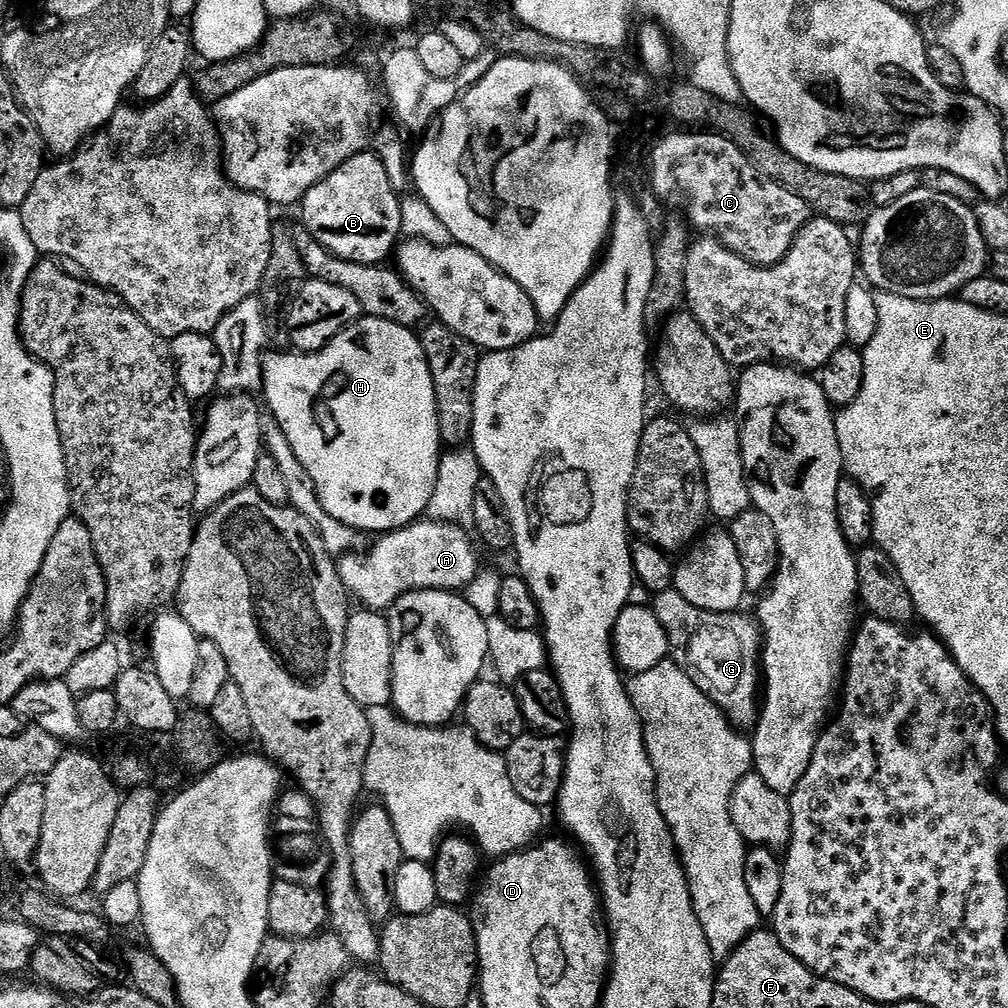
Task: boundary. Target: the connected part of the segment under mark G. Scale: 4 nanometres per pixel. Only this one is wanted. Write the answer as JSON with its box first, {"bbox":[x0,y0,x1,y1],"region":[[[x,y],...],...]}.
{"bbox":[650,591,762,730],"region":[[[678,591],[671,592],[658,592],[655,593],[654,599],[650,605],[652,613],[662,622],[662,626],[668,634],[668,645],[671,651],[674,653],[675,663],[681,665],[685,672],[688,673],[688,677],[691,678],[698,686],[698,690],[705,692],[709,698],[712,699],[715,704],[720,707],[721,712],[728,717],[730,721],[737,729],[745,730],[744,728],[751,729],[755,725],[758,719],[758,685],[762,680],[762,629],[755,619],[752,620],[748,616],[743,616],[743,611],[737,610],[734,612],[726,613],[712,613],[707,612],[704,609],[699,609],[698,606],[691,605]]]}

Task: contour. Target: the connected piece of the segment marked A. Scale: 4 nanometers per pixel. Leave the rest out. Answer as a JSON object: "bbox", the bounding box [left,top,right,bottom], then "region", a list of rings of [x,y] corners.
{"bbox":[339,518,482,610],"region":[[[421,518],[406,528],[381,535],[377,539],[380,541],[365,556],[345,554],[339,557],[340,577],[349,593],[355,599],[357,596],[368,610],[391,609],[399,596],[420,592],[424,588],[438,588],[441,592],[467,589],[482,565],[476,557],[477,545],[473,537],[464,532],[467,531],[459,524]]]}

